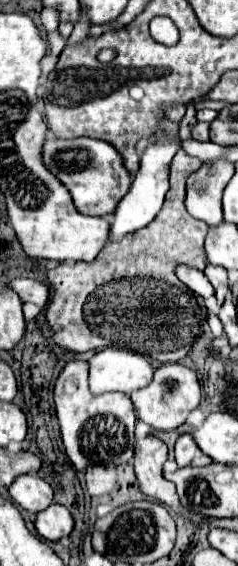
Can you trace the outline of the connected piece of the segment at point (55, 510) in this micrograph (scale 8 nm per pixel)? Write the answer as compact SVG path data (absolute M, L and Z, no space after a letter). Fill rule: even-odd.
M51 504L47 510L39 512L35 518L35 528L39 536L47 542L59 542L67 538L73 530L73 516L61 504Z

